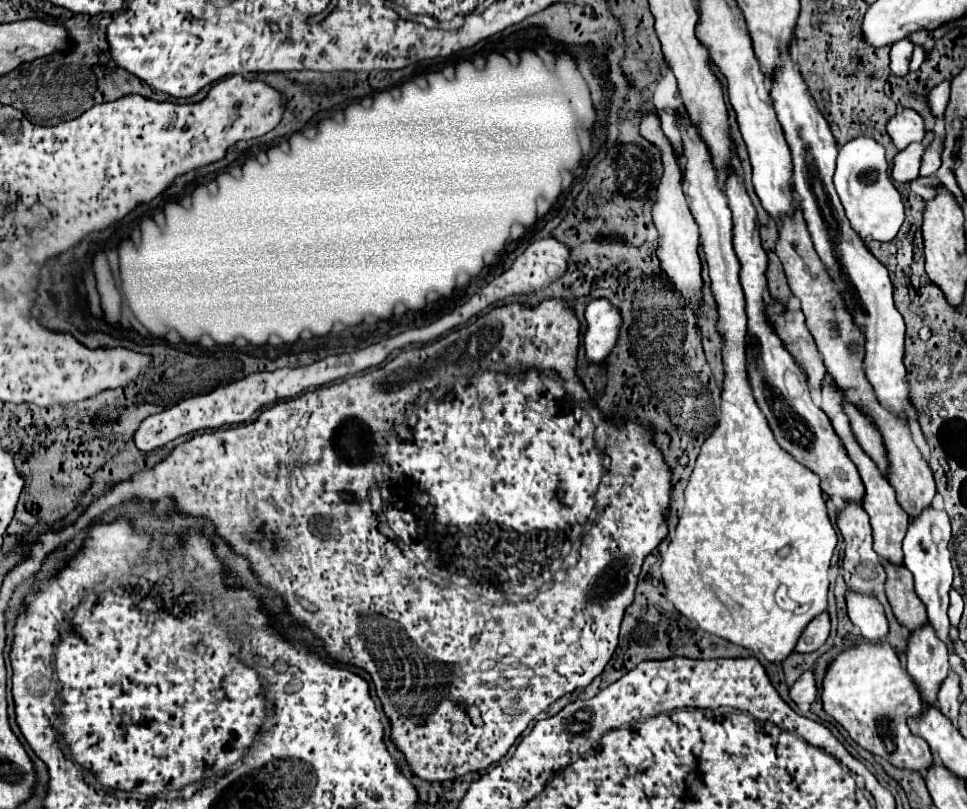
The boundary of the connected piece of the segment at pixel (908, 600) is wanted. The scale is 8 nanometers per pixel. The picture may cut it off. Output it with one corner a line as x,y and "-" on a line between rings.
884,562
884,570
886,570
886,596
896,620
908,630
916,630
918,626
926,624
928,622
926,606
914,592
914,580
910,570
904,564
896,566
890,562

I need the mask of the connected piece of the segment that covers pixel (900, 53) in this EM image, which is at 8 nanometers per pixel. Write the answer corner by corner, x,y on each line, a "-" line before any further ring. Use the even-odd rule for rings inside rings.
908,38
892,44
890,68
892,68
894,76
906,76
908,74
908,64
910,64
910,58
912,58
912,50
914,50
914,44

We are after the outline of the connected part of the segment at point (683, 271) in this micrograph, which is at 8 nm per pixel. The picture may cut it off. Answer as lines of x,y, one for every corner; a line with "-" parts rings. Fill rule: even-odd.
646,110
646,114
642,114
640,134
642,134
642,138
646,138
650,144
654,144
660,150
660,160
662,160
662,178
656,188
656,204
652,208
652,218
660,232
660,244
658,244
656,254
662,262
664,274
674,282
674,286
678,286
678,292
682,292
684,298
688,298
694,304
694,312
696,312
698,296
700,296
700,288
702,288
702,278
700,278
702,264
698,258
698,226
694,226
694,218
690,218
688,202
686,202
686,196
682,190
682,172
678,166
678,160
674,158
676,154
660,128
660,118
656,112

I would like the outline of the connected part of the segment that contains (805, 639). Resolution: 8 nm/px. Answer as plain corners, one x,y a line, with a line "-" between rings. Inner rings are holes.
822,612
800,634
798,644
796,644
796,652
806,654
806,652
818,650
826,642
828,634
830,634
830,618
828,618
828,612

